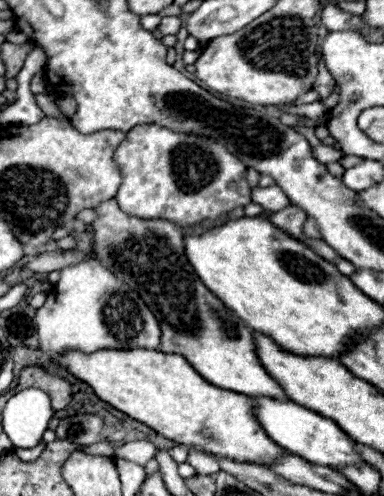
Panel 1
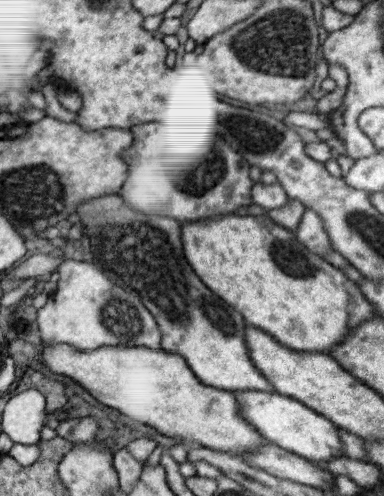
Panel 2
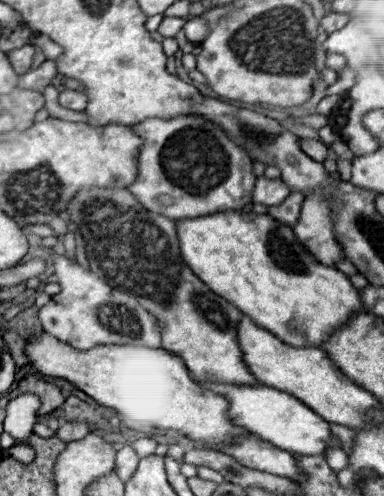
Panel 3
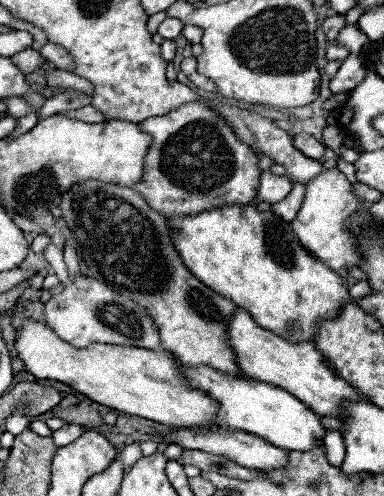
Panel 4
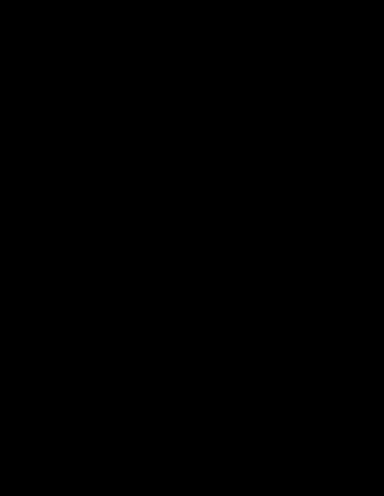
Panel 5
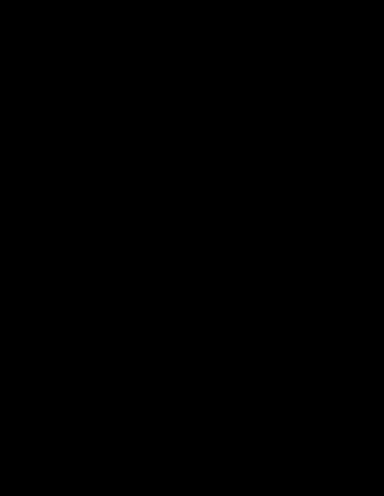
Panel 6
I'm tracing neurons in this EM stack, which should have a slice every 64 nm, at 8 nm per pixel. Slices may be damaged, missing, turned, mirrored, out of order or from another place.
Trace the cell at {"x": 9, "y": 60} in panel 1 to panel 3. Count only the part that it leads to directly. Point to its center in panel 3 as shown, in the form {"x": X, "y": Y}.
{"x": 22, "y": 60}

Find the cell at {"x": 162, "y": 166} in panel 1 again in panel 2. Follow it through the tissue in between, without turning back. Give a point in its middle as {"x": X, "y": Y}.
{"x": 184, "y": 173}

